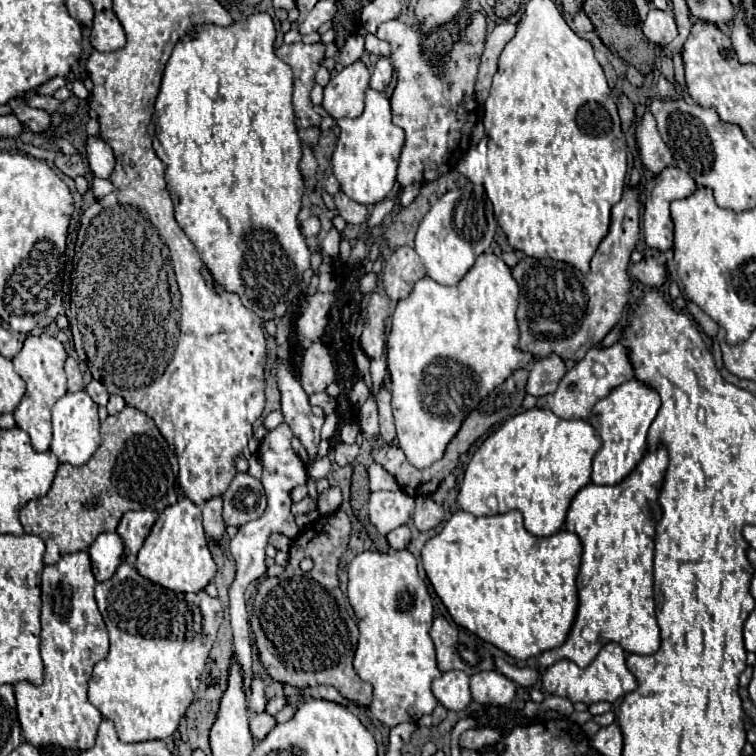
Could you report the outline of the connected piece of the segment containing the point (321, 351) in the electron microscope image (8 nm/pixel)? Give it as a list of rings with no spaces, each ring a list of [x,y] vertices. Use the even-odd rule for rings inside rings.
[[[318,341],[312,343],[302,361],[302,371],[300,371],[300,383],[308,395],[326,391],[326,387],[335,381],[336,369],[330,351]]]

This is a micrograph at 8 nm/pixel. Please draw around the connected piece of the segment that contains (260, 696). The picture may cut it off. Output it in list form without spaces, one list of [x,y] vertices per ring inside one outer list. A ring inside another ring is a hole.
[[[256,675],[252,681],[252,693],[248,697],[248,705],[250,711],[254,713],[262,713],[266,709],[266,695],[264,695],[264,681]]]

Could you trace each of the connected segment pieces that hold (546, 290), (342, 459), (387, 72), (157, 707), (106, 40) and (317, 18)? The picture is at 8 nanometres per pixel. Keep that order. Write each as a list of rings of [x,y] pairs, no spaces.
[[[626,185],[622,199],[612,207],[612,225],[606,239],[600,243],[592,257],[590,271],[580,273],[568,263],[552,259],[524,257],[512,275],[520,285],[518,327],[522,351],[532,353],[536,359],[546,355],[560,355],[564,361],[574,363],[586,351],[598,345],[608,331],[620,323],[632,281],[628,277],[630,255],[636,249],[640,235],[640,189]]]
[[[338,443],[338,445],[334,447],[334,459],[336,459],[338,465],[348,465],[348,463],[352,463],[352,461],[356,459],[358,451],[360,451],[360,447],[358,447],[356,443],[352,443],[352,445]]]
[[[380,57],[374,71],[372,71],[372,77],[370,77],[370,87],[374,91],[384,91],[386,85],[392,81],[392,75],[394,75],[394,69],[390,65],[390,59],[386,57]]]
[[[122,561],[112,579],[96,585],[96,603],[108,629],[110,653],[94,665],[88,701],[116,725],[122,743],[170,737],[200,685],[208,653],[224,617],[222,601],[208,597],[204,591],[196,593],[190,621],[188,603],[178,593],[148,581]]]
[[[114,11],[96,13],[90,41],[98,51],[118,51],[124,47],[126,35]]]
[[[318,1],[316,7],[308,13],[308,17],[298,25],[298,31],[302,35],[308,35],[308,33],[314,33],[318,31],[318,27],[326,21],[330,21],[336,13],[336,5],[332,1]]]

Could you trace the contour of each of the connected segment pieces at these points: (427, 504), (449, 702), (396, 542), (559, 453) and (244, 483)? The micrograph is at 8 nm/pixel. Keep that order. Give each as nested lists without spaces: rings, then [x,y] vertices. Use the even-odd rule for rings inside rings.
[[[416,497],[416,509],[414,509],[414,525],[420,531],[434,529],[442,523],[444,509],[432,501],[432,497]]]
[[[464,671],[442,673],[442,677],[434,679],[432,693],[446,709],[452,711],[462,711],[472,701],[468,689],[468,675]]]
[[[408,527],[388,533],[388,543],[392,549],[404,549],[408,545],[408,541],[410,541],[410,529]]]
[[[530,409],[524,411],[506,423],[480,445],[480,449],[472,455],[464,481],[458,493],[458,505],[472,515],[496,515],[510,509],[518,509],[524,515],[526,529],[536,537],[548,537],[562,529],[566,511],[574,495],[590,483],[592,475],[592,459],[602,447],[602,439],[598,431],[584,419],[560,419],[550,409]]]
[[[238,473],[230,483],[228,491],[222,495],[224,501],[224,523],[226,525],[244,525],[252,519],[258,519],[266,509],[264,487],[258,479],[248,473]]]

